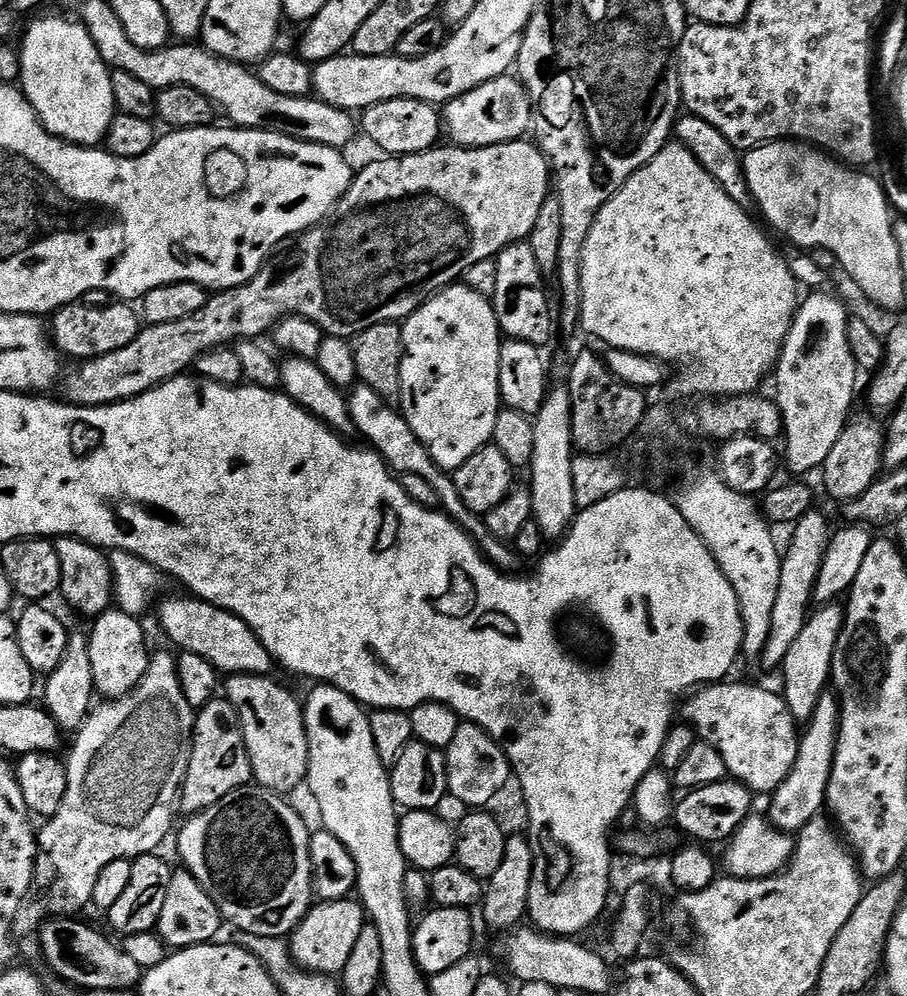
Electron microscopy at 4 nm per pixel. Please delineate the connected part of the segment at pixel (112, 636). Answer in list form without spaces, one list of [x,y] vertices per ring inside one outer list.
[[[109,610],[95,617],[96,624],[87,637],[95,691],[104,698],[124,696],[146,674],[150,647],[144,641],[144,628],[137,617],[119,610]]]

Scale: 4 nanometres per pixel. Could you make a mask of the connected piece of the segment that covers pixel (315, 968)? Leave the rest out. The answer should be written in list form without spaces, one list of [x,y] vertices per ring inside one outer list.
[[[356,898],[325,900],[313,903],[308,913],[290,933],[291,954],[296,963],[309,972],[323,973],[335,977],[343,972],[358,934],[362,934],[366,923],[364,905]]]

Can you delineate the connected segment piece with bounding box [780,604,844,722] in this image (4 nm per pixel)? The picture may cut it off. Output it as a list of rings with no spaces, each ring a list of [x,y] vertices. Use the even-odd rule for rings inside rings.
[[[841,605],[819,607],[809,615],[806,626],[798,634],[797,641],[790,646],[790,651],[780,666],[784,682],[782,695],[797,721],[806,722],[813,717],[822,695],[827,691],[831,681],[834,648],[843,625],[844,608]]]

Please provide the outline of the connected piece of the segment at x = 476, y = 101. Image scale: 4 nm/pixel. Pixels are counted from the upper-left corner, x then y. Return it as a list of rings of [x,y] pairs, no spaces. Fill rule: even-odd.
[[[505,74],[448,101],[442,108],[442,128],[458,148],[485,148],[529,135],[534,124],[534,104],[515,75]]]

